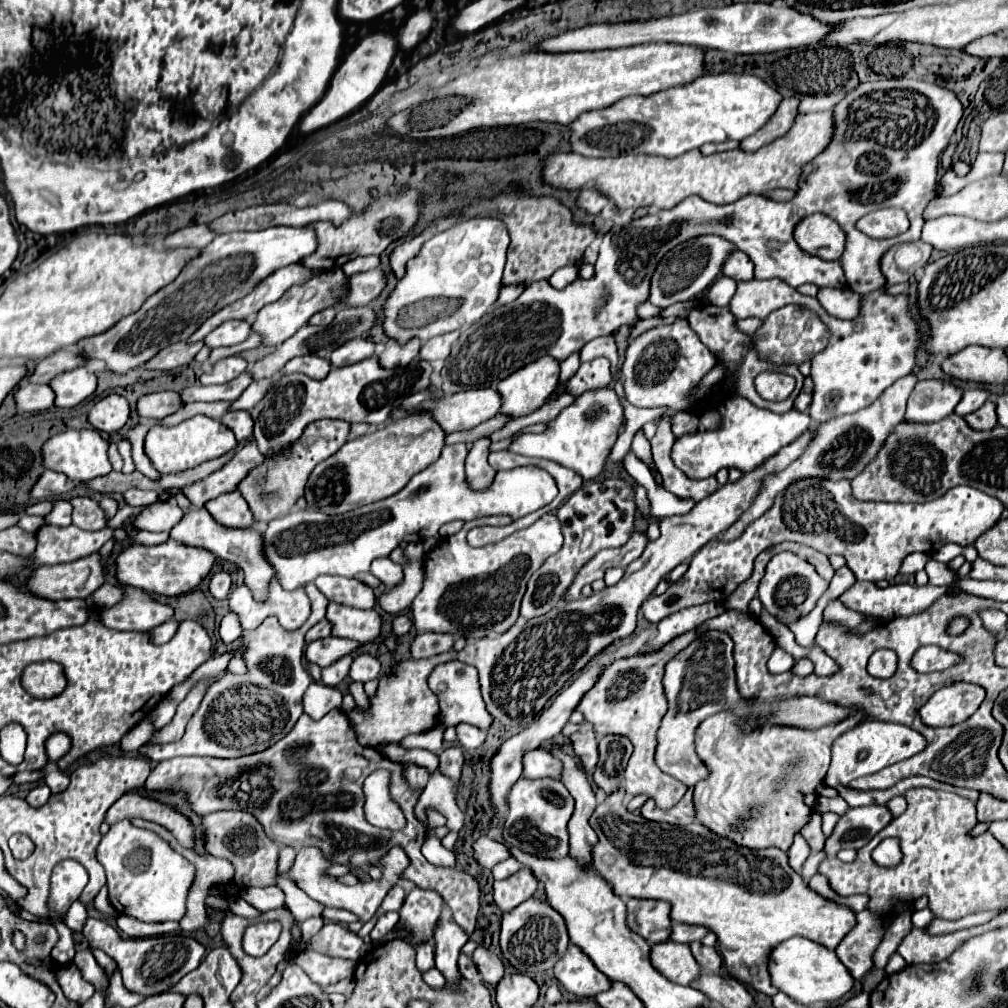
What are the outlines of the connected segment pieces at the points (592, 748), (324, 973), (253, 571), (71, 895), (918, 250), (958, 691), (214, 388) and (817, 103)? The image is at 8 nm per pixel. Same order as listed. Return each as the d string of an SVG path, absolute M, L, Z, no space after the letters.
M585 729L579 733L571 733L569 741L573 745L575 755L581 759L585 771L595 771L597 765L597 733L593 729Z
M305 949L299 955L305 955L303 969L307 971L307 975L323 987L335 985L345 977L353 977L355 965L357 965L351 959L333 959L333 957L321 955L321 953L311 951L311 949Z
M189 509L185 511L183 519L171 529L169 537L173 541L179 541L183 545L189 545L189 547L201 547L201 549L207 549L211 551L213 555L217 555L219 559L225 559L225 561L231 561L235 565L239 565L245 573L245 585L251 589L255 601L267 601L267 587L271 583L271 577L273 577L273 569L271 565L265 561L265 555L263 555L263 539L261 539L261 531L257 529L231 529L231 527L223 527L219 525L211 515L209 511L205 509Z
M73 859L57 863L51 875L51 895L47 899L51 911L59 911L59 915L65 917L71 903L81 895L83 887L87 885L87 879L89 875L81 863Z
M921 241L907 242L905 246L893 245L881 259L881 271L887 277L887 285L909 281L917 267L929 261L931 251L933 249Z
M951 683L931 695L919 709L921 721L931 727L949 727L971 717L985 699L985 691L973 683Z
M245 371L227 385L189 385L189 387L181 389L179 395L181 395L183 405L193 403L193 401L205 401L205 403L235 401L249 383L251 383L251 375L249 375L249 371Z
M811 95L801 99L799 104L799 113L813 113L813 111L827 111L833 109L837 105L835 99L827 97L827 95Z

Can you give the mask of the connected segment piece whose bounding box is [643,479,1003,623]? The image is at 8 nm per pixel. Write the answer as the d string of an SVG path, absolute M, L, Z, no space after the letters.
M803 479L787 487L783 495L775 499L773 507L753 521L739 539L731 543L707 543L695 553L685 575L669 585L663 595L649 597L643 603L643 613L651 623L659 623L685 607L711 601L725 603L735 587L751 577L755 557L783 541L803 543L825 555L843 555L857 581L891 581L909 553L933 553L945 543L971 545L999 521L1001 507L999 499L967 485L953 487L929 503L865 503L851 495L851 483L847 479L837 483L827 479Z

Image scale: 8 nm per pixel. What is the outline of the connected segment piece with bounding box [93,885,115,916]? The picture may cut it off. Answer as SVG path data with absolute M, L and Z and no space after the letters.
M106 885L102 887L99 891L95 899L93 900L93 904L97 910L101 913L113 916L114 914L114 907L111 905L108 897L108 888Z

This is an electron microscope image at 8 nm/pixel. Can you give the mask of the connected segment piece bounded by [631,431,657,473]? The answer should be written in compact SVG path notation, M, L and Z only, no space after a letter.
M641 431L635 435L633 445L631 445L631 451L637 455L637 459L641 459L641 461L649 467L651 473L657 471L657 467L655 467L655 463L653 463L653 455L651 455L651 445L649 445L647 439L643 439L643 433L641 433Z

